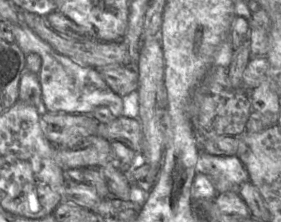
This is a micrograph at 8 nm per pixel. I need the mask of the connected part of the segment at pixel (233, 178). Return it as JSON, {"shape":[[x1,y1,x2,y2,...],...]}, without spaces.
{"shape":[[196,135,198,158,197,173,208,176,216,186,217,177,225,177,233,185,240,185,249,181,248,172,237,155,216,156,205,152,202,143,205,140,202,136]]}

